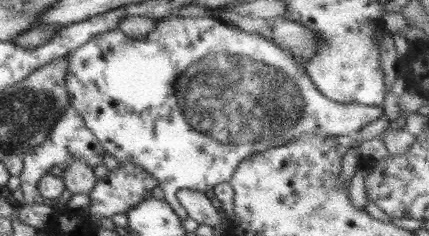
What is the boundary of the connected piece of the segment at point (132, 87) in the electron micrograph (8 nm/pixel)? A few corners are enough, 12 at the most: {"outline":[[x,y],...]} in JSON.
{"outline":[[214,17],[119,29],[67,58],[118,164],[179,190],[382,106],[326,98]]}

